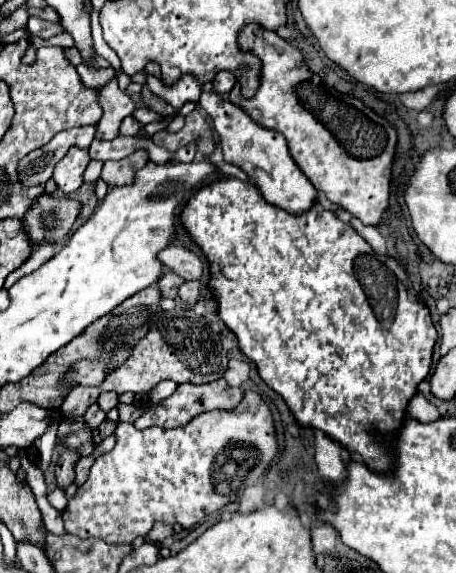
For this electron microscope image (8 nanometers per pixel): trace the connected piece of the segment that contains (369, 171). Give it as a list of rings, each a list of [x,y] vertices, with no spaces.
[[[245,26],[239,34],[239,46],[263,60],[261,86],[251,100],[243,100],[237,82],[229,92],[229,102],[243,108],[259,126],[283,134],[297,166],[333,204],[359,218],[365,226],[379,226],[391,198],[391,174],[397,150],[395,126],[357,96],[329,88],[307,66],[303,54],[275,32],[261,26]]]

